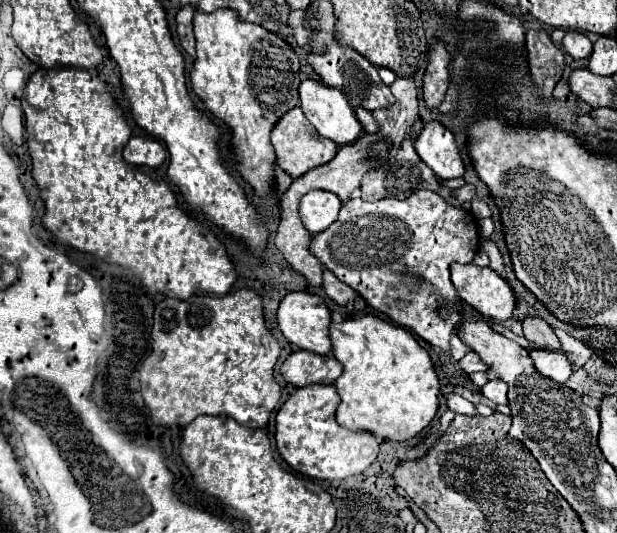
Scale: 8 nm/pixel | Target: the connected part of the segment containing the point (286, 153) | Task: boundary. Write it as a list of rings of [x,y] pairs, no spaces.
[[[293,108],[293,110],[285,112],[277,120],[277,126],[273,128],[273,134],[271,134],[271,146],[275,150],[277,164],[287,174],[291,174],[291,178],[297,178],[297,176],[305,174],[307,170],[329,162],[337,154],[337,144],[333,140],[329,140],[329,138],[321,138],[317,134],[317,130],[305,118],[305,114],[301,112],[301,108]]]

